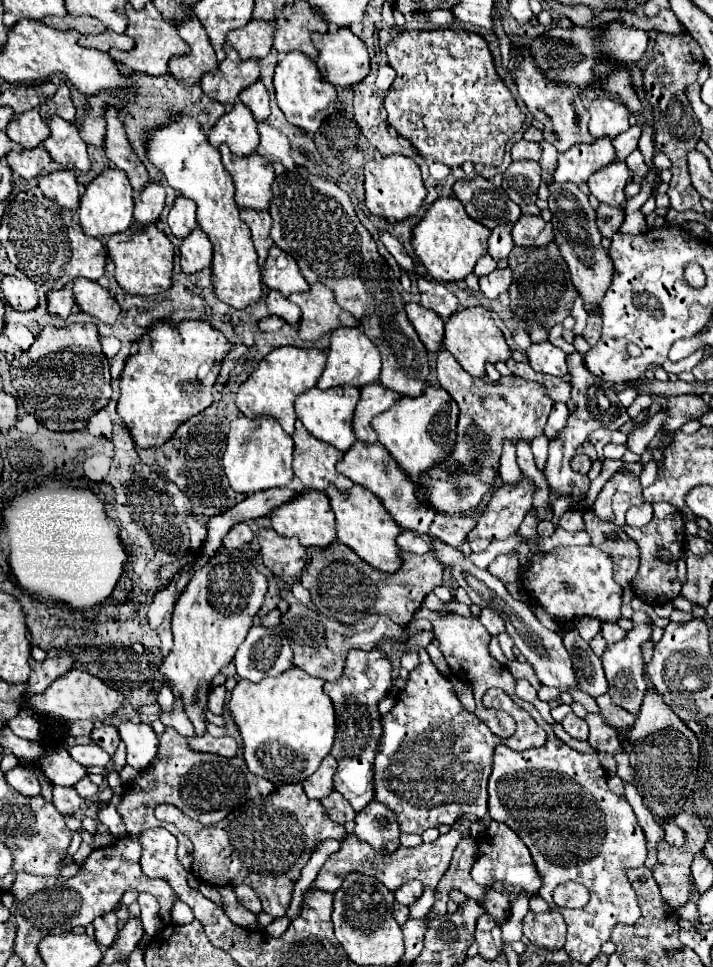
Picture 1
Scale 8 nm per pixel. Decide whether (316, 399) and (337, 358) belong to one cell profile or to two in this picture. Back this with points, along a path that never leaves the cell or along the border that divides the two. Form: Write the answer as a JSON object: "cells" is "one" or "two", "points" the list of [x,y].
{"cells":"two","points":[[316,387],[320,388],[320,390],[329,390],[330,388],[335,388],[336,386],[350,385],[360,389]]}

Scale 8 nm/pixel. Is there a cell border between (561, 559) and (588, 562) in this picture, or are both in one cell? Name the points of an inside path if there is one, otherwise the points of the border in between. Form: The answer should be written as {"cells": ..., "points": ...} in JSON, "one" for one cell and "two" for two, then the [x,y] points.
{"cells":"one","points":[[574,561]]}

